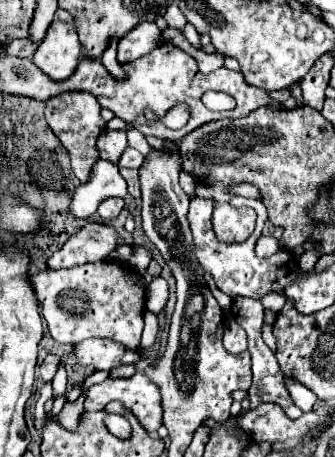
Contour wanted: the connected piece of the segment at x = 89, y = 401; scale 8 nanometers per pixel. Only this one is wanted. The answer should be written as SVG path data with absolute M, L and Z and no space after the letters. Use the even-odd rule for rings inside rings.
M140 371L126 379L108 377L104 383L92 385L88 389L84 409L102 411L110 401L120 401L128 411L132 411L148 433L158 431L158 427L162 425L160 391Z

